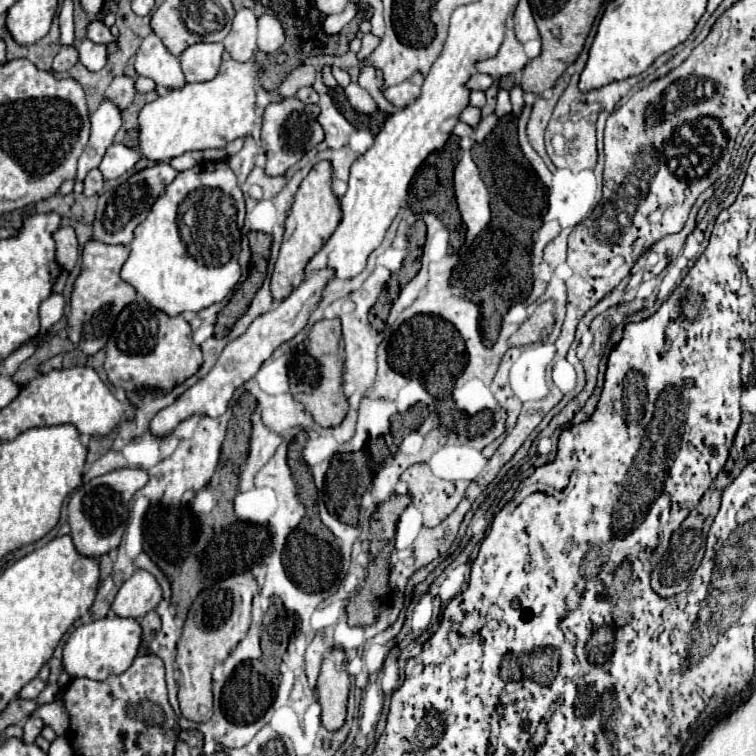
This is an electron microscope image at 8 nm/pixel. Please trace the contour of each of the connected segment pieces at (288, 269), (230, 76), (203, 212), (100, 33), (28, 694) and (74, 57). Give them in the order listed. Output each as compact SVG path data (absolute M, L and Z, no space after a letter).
M320 160L308 172L308 176L302 180L298 192L294 194L292 208L288 210L288 216L286 216L284 240L282 240L280 254L276 258L272 280L270 280L274 300L278 300L278 302L284 300L296 286L302 284L304 266L322 248L322 244L330 238L330 234L336 230L340 218L342 218L340 202L338 202L336 194L332 192L332 166L328 160Z
M226 60L220 66L216 78L200 84L184 84L180 90L170 90L166 96L158 96L156 100L142 106L138 114L138 150L146 160L152 162L168 162L176 156L182 156L190 150L206 150L206 148L224 148L228 142L254 134L260 120L254 112L256 106L256 74L258 66L254 60L242 64L236 60Z
M224 160L178 172L174 182L164 188L164 194L156 198L152 210L148 212L148 218L140 222L140 226L136 226L134 240L130 244L130 256L122 266L122 278L130 286L134 286L136 292L144 296L154 308L166 312L168 316L208 308L210 304L224 300L240 280L238 242L242 240L242 234L238 228L242 228L242 222L244 196L238 186L236 174Z
M92 22L88 24L86 28L86 38L92 40L92 42L98 42L98 44L112 44L114 42L114 34L110 32L108 26L104 26L102 22Z
M40 674L40 676L36 676L34 680L30 680L22 690L20 690L20 698L32 698L32 700L36 700L36 696L44 690L44 686L46 686L46 678L48 676L44 676L44 674Z
M62 46L52 62L52 72L64 72L78 62L78 52L74 46Z

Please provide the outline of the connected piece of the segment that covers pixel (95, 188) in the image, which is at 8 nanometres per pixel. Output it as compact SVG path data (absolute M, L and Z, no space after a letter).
M98 168L90 170L86 180L84 180L84 194L86 196L94 196L94 194L98 194L102 190L102 186L104 186L104 178L102 178L100 170Z

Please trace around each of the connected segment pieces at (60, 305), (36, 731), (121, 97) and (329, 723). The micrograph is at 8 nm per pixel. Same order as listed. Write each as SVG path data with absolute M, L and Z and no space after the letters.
M52 293L40 304L40 334L44 334L50 326L54 326L62 318L64 310L64 297Z
M30 716L30 718L24 722L24 736L22 736L22 742L24 742L24 744L34 744L34 740L36 740L36 736L40 736L42 728L44 728L42 720Z
M122 74L120 78L114 78L112 84L106 90L106 100L112 100L120 110L128 108L134 100L136 94L136 86L134 86L134 76L126 76Z
M332 650L324 656L318 676L318 702L322 706L322 724L334 732L344 724L346 702L350 690L350 676L342 650Z

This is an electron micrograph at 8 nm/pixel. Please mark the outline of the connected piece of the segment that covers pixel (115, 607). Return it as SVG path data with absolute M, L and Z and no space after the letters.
M136 570L118 590L112 602L112 612L122 618L142 618L158 606L160 598L162 590L156 578L146 570Z

